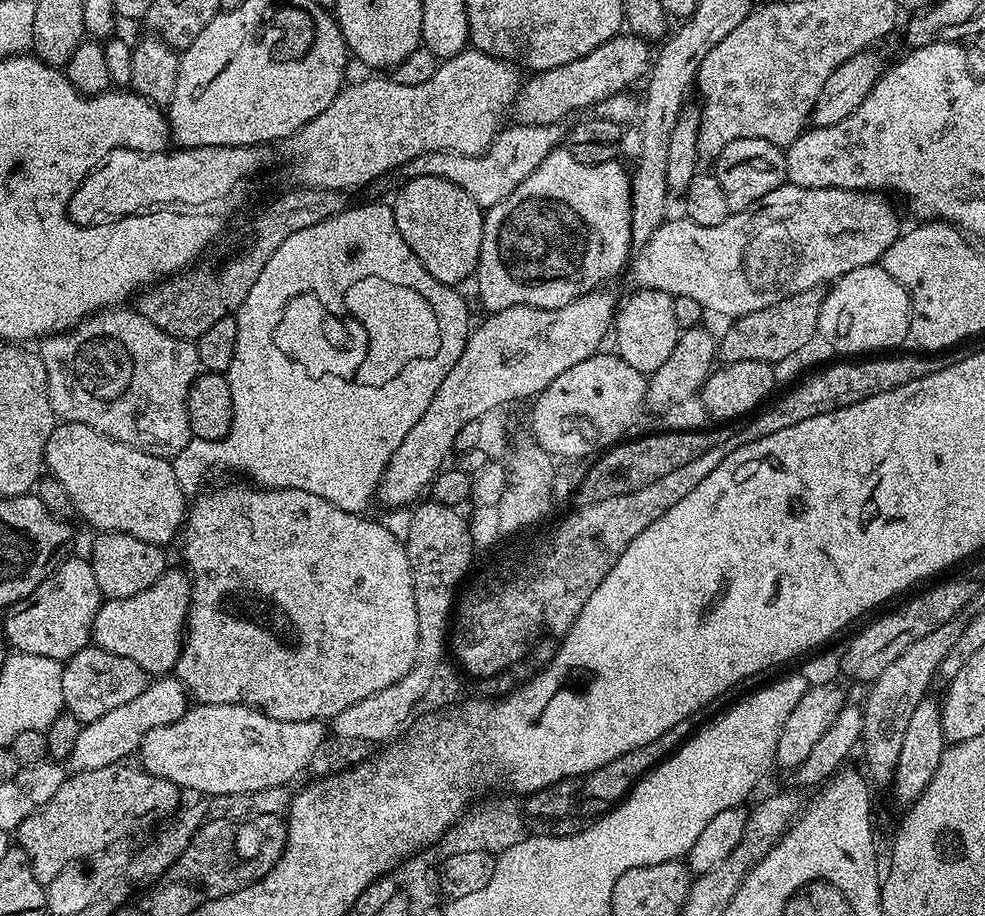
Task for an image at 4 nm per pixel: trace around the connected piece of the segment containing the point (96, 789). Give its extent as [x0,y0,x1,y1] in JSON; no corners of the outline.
[14,762,181,885]

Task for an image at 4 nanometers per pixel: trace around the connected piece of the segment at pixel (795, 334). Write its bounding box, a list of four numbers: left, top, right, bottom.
[719,287,824,364]

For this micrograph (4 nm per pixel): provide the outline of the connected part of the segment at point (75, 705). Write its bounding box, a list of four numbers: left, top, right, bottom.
[63,646,150,725]

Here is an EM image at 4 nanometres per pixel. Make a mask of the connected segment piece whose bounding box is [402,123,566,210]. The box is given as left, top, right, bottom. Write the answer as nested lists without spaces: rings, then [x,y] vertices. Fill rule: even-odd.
[[[513,123],[505,127],[494,139],[492,145],[482,154],[467,156],[457,152],[431,152],[430,154],[418,154],[402,168],[403,175],[411,178],[414,176],[433,176],[434,178],[446,178],[454,182],[478,206],[485,210],[494,207],[502,198],[514,194],[538,166],[542,166],[542,158],[546,154],[555,152],[566,140],[566,132],[560,124],[518,124]]]

